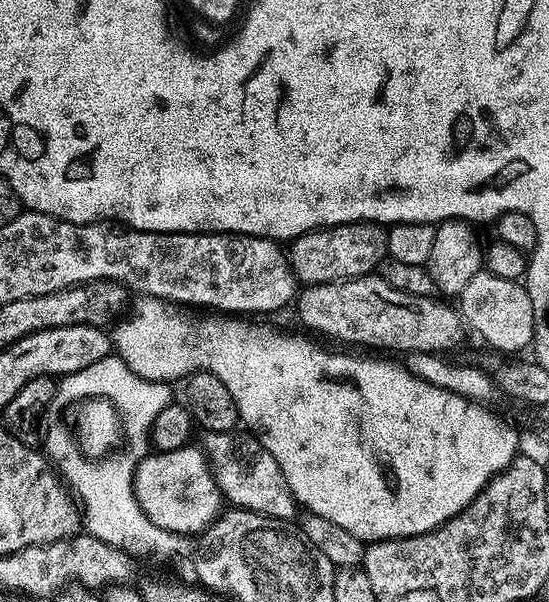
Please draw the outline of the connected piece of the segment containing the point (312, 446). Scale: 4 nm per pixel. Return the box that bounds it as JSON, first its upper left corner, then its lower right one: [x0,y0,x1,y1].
[111,296,518,544]

